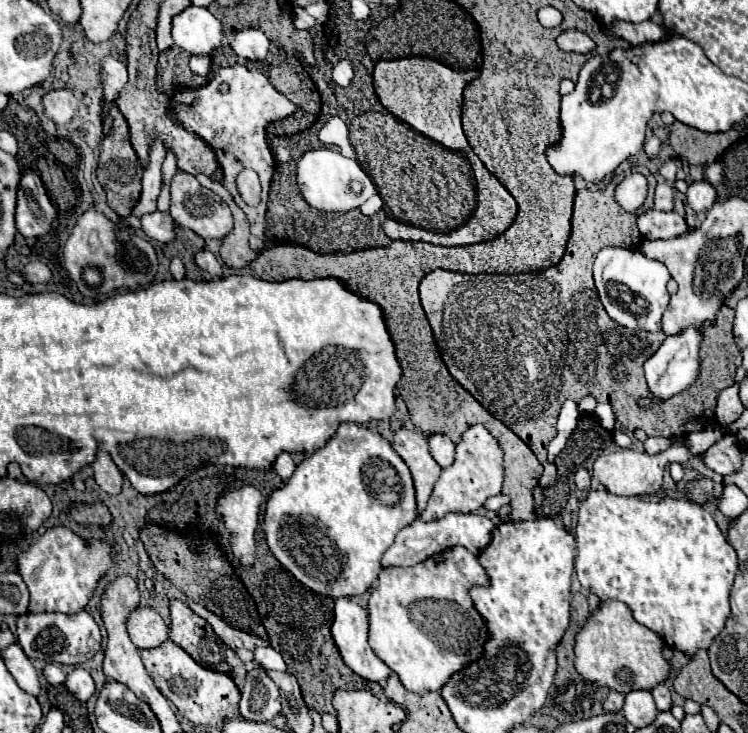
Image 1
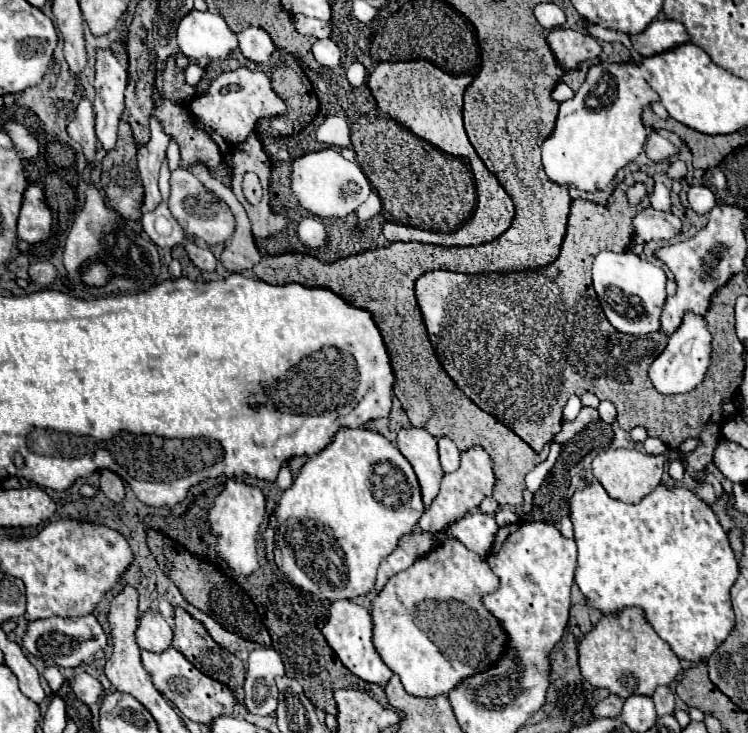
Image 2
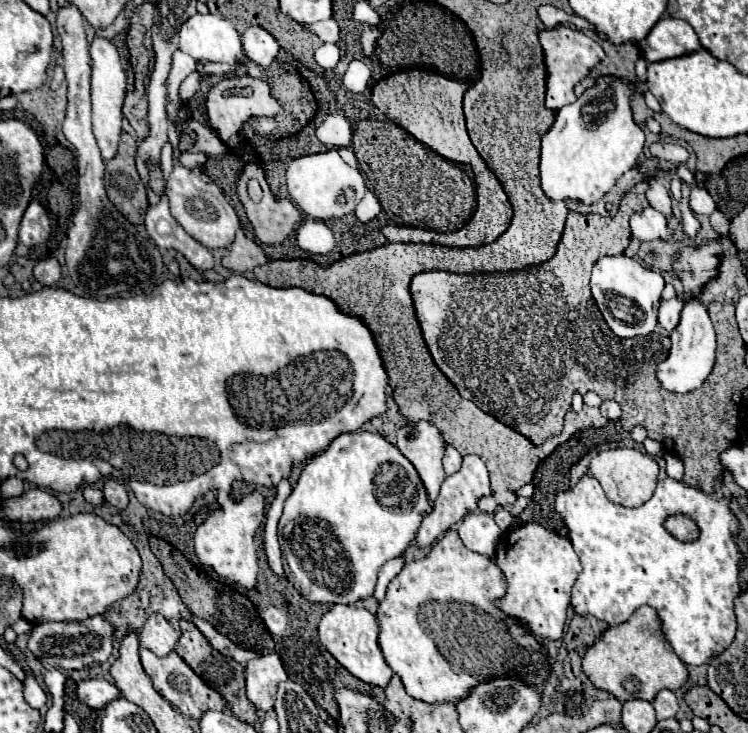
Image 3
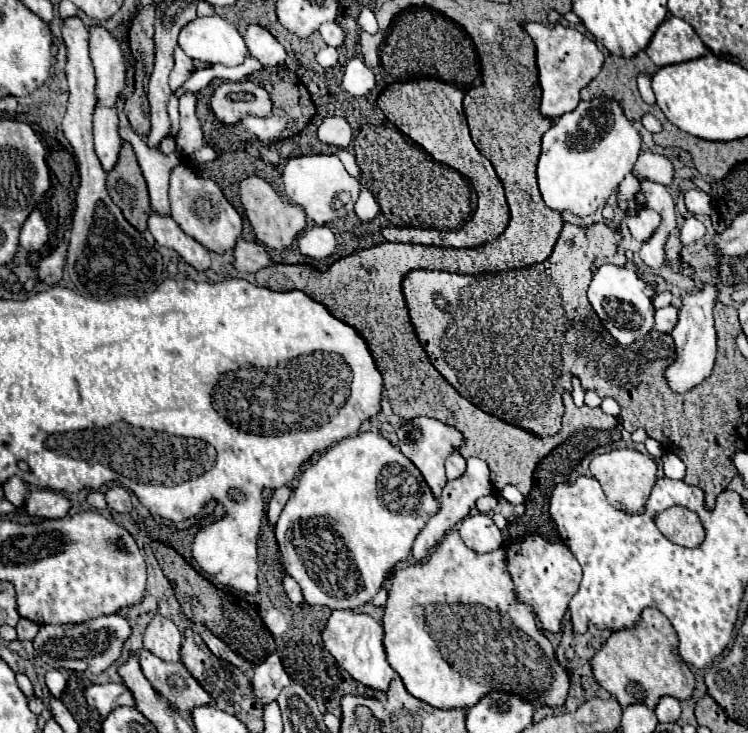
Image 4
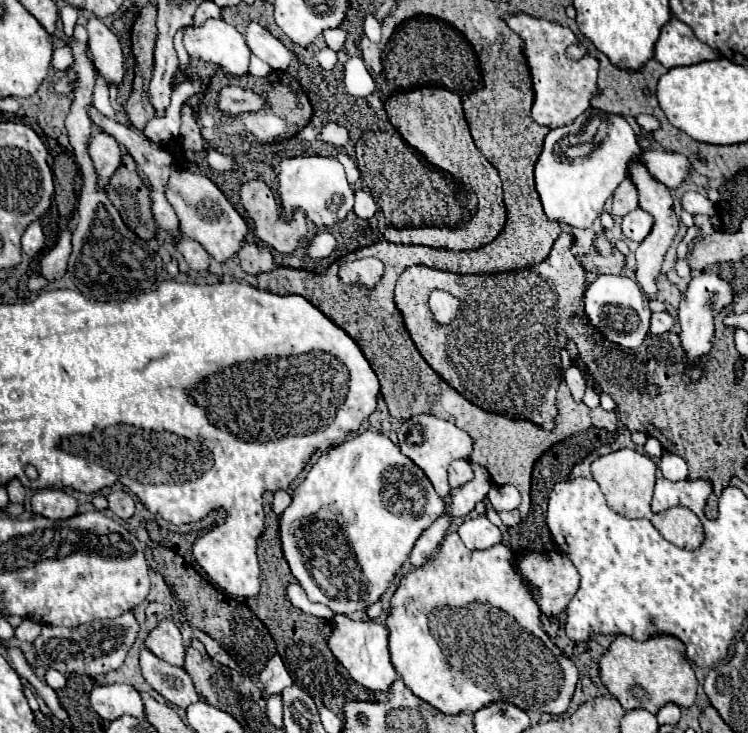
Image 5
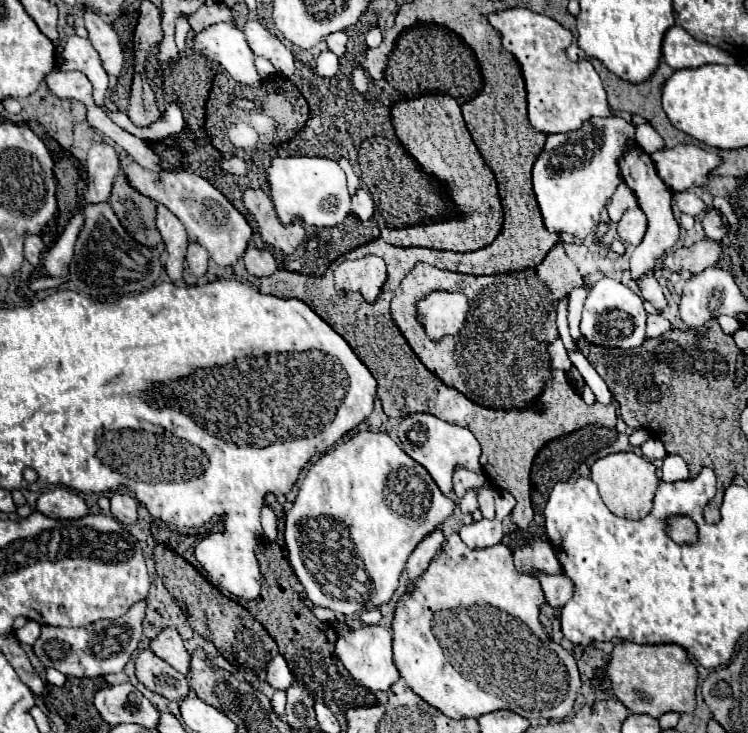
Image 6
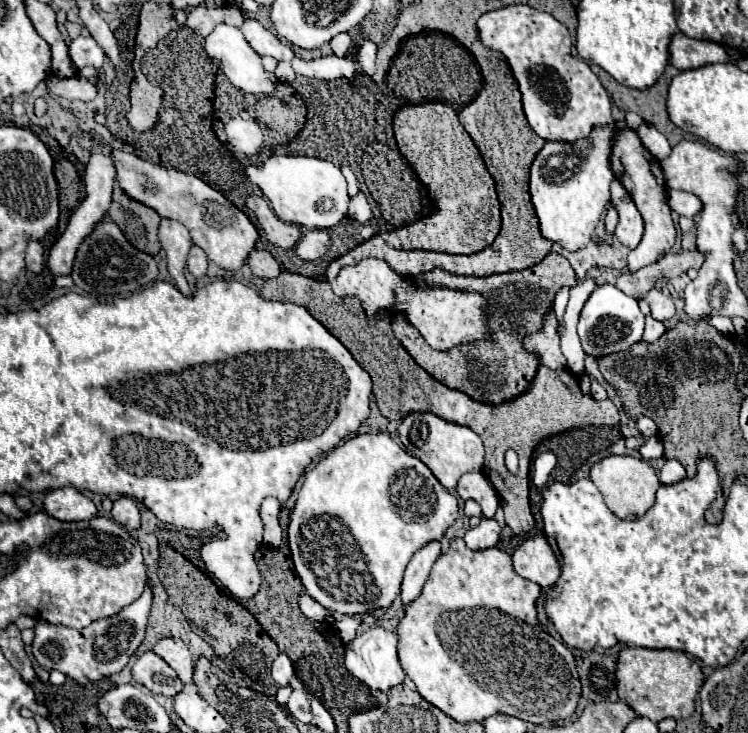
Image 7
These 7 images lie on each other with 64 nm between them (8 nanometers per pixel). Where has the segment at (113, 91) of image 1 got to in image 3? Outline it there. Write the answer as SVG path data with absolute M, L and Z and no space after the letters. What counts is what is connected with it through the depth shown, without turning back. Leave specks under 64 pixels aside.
M94 38L90 46L92 56L92 124L94 124L94 136L98 140L100 152L104 160L114 158L118 148L118 138L122 132L122 104L126 96L126 72L120 64L118 50L112 42L104 38Z

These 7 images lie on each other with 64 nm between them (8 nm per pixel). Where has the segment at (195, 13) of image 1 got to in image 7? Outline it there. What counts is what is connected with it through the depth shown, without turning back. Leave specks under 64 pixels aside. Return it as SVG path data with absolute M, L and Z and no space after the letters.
M218 24L206 38L204 38L204 50L210 58L220 60L226 66L226 76L232 80L232 84L244 92L252 92L252 94L270 94L276 90L278 78L274 74L264 72L262 68L262 60L260 56L250 48L250 44L246 42L246 38L242 36L242 30L236 26L228 26L228 24Z

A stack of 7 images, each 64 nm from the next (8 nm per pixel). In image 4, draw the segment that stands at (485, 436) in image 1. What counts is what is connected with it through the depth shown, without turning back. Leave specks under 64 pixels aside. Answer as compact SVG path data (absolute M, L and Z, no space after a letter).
M468 458L466 460L466 472L454 480L448 480L440 498L438 498L438 512L426 522L426 526L422 528L422 532L418 534L418 538L414 540L412 546L412 554L416 560L422 560L428 556L428 552L442 540L442 536L448 532L448 528L454 528L456 522L460 522L462 518L466 518L474 508L476 508L476 500L480 496L492 494L494 488L490 484L490 474L488 474L488 466L484 460L480 458Z

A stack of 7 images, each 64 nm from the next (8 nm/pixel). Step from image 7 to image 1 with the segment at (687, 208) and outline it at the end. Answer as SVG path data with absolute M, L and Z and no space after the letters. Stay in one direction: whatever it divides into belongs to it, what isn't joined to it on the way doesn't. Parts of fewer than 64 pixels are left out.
M706 180L692 182L688 186L686 198L688 198L688 206L692 206L696 212L704 212L704 210L708 210L716 202L716 190Z

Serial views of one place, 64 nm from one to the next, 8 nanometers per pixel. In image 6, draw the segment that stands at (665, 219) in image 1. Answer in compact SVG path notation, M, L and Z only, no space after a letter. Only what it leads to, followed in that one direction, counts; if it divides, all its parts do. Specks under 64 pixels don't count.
M628 210L622 216L622 222L618 222L618 234L624 242L638 246L646 234L646 214L640 210Z

